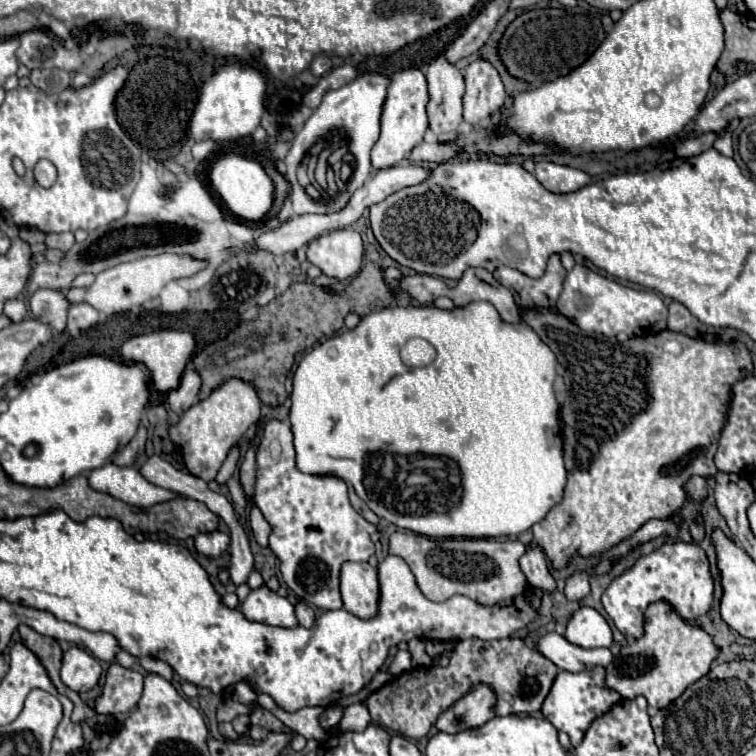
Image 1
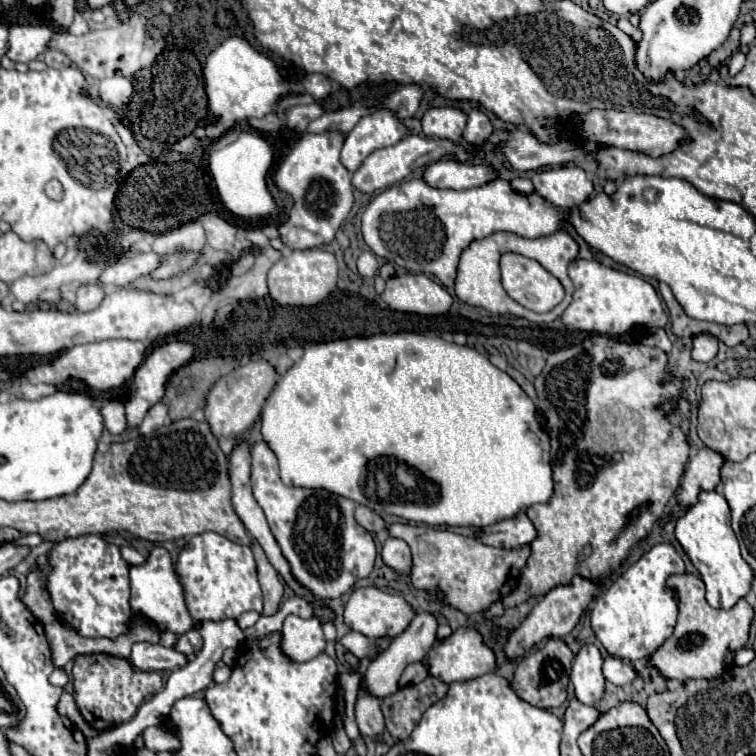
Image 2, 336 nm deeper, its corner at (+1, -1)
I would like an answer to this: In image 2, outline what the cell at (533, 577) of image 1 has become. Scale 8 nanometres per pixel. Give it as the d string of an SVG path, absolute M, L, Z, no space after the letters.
M519 512L515 518L503 520L479 532L479 542L495 548L509 548L509 550L511 548L517 550L525 544L531 544L535 538L537 538L537 530L525 512Z

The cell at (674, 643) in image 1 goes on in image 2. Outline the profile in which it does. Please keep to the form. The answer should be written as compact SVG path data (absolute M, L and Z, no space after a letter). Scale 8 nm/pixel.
M677 574L677 576L671 576L667 580L667 588L675 590L677 594L677 600L679 600L679 620L677 620L677 626L675 626L675 632L673 636L669 636L659 648L657 652L649 658L649 664L651 668L657 668L659 674L667 680L689 680L689 678L715 678L715 676L721 676L727 666L729 666L729 656L733 656L735 650L743 648L745 642L747 642L747 634L749 634L749 626L751 626L751 620L753 620L753 608L743 600L739 600L739 604L735 604L731 610L715 610L707 604L705 600L705 584L701 578L693 576L693 574Z

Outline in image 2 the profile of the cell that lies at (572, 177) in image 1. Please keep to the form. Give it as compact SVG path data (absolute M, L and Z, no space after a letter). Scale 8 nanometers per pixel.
M577 166L541 170L533 174L533 186L539 196L559 208L575 208L593 192L587 174Z

